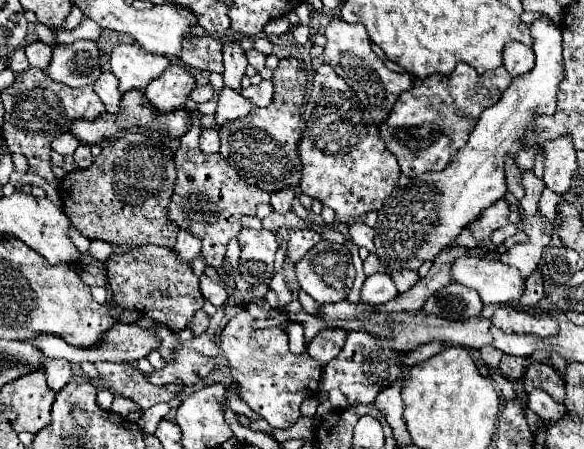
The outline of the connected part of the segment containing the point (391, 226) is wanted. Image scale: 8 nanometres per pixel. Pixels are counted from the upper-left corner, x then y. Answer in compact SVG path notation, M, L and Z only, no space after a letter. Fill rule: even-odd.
M541 16L531 24L531 36L537 58L535 68L513 78L501 100L483 110L467 146L455 154L445 170L427 172L413 178L407 188L393 190L379 210L379 220L375 224L375 248L387 270L417 270L423 262L437 258L439 252L449 246L483 208L505 196L503 158L507 154L515 156L523 140L533 142L535 118L555 113L559 84L563 82L561 26L549 16Z

